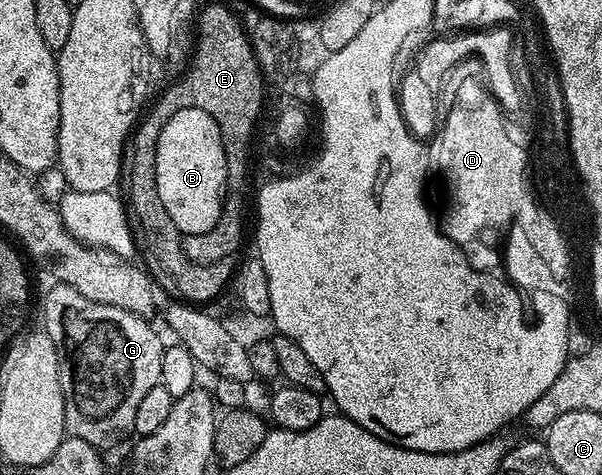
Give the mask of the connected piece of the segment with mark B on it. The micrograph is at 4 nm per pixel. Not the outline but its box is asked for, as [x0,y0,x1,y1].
[155,109,226,235]

